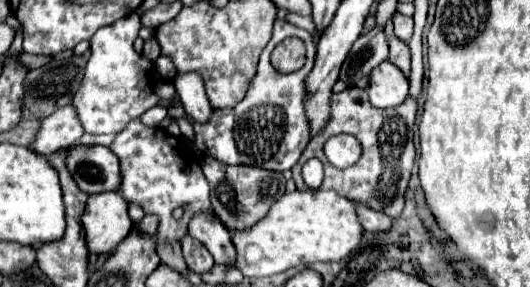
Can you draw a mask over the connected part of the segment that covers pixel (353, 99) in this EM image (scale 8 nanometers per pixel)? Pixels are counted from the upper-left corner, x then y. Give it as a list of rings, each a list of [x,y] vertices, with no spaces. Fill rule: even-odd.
[[[347,88],[339,94],[333,94],[329,126],[325,126],[325,130],[307,144],[307,150],[303,152],[299,162],[293,166],[293,180],[297,186],[301,186],[297,190],[307,188],[305,184],[301,184],[303,182],[301,166],[307,162],[307,158],[315,156],[323,160],[323,170],[325,170],[325,178],[319,190],[335,190],[339,196],[365,204],[373,210],[383,210],[387,216],[397,218],[397,214],[401,214],[403,210],[403,194],[407,190],[407,182],[409,182],[411,168],[415,162],[415,146],[413,146],[415,112],[417,112],[417,102],[411,96],[407,96],[407,100],[401,106],[381,110],[369,102],[367,92],[361,88]],[[337,134],[351,134],[363,146],[361,158],[345,170],[335,168],[325,158],[325,152],[323,152],[325,142]]]

